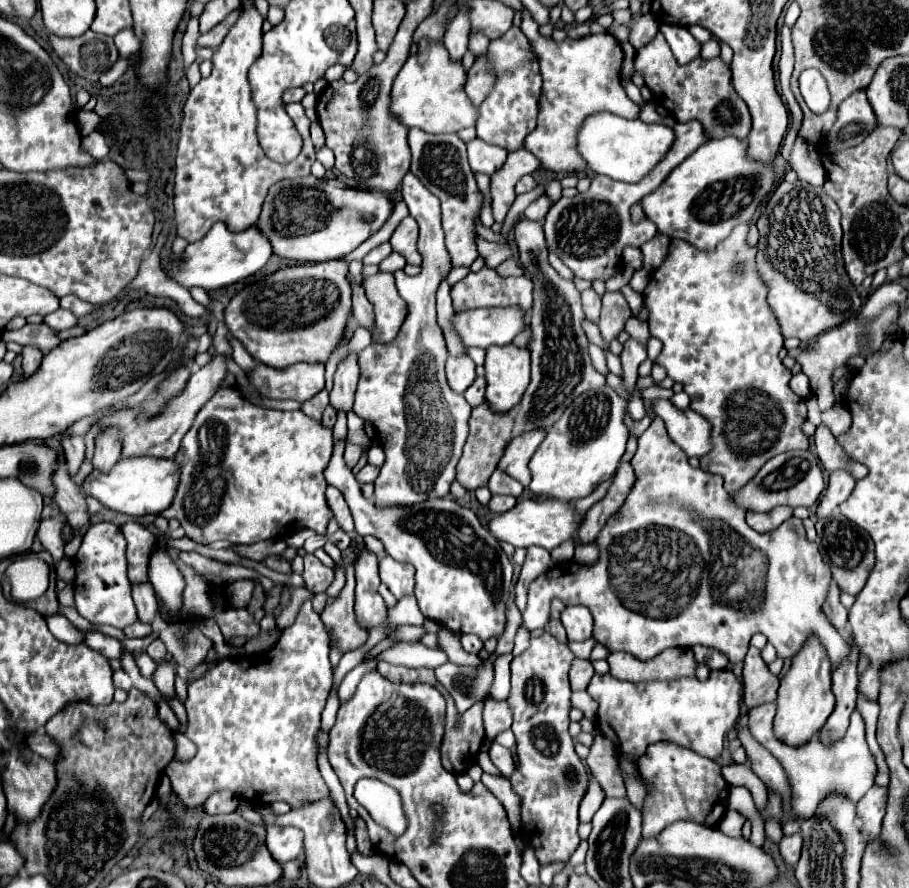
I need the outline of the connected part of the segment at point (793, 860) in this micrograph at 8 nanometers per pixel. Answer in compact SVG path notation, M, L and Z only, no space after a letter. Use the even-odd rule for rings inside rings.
M800 833L784 837L780 841L780 855L782 855L782 859L784 859L786 865L796 865L798 863L800 849L802 849L802 835Z

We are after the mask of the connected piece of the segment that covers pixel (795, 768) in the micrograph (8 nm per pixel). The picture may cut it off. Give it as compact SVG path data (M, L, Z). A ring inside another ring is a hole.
M764 703L760 707L752 707L748 711L750 733L756 737L758 743L762 743L762 747L766 747L782 763L790 785L790 809L784 809L780 793L776 795L776 791L768 791L768 803L762 811L758 811L762 821L776 819L780 825L784 825L788 819L804 821L816 815L816 807L824 799L832 795L844 795L852 803L858 803L864 797L864 793L874 785L876 765L874 765L874 757L868 751L868 745L864 739L864 721L858 711L852 713L850 727L842 739L834 743L822 743L820 733L814 733L814 737L808 743L798 747L790 747L780 739L776 739L772 731L774 715L776 715L776 703Z

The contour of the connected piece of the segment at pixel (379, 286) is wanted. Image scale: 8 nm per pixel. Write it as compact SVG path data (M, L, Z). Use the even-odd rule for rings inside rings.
M378 273L372 277L364 277L362 285L368 301L374 305L374 315L376 315L374 339L378 343L388 343L398 335L400 325L404 323L406 317L406 303L398 295L398 289L394 285L394 275Z

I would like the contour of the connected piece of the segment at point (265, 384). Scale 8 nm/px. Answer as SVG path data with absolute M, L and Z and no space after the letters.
M296 363L296 365L286 367L286 369L272 369L266 365L258 365L248 379L250 379L252 387L264 397L296 399L302 403L324 389L324 363Z

